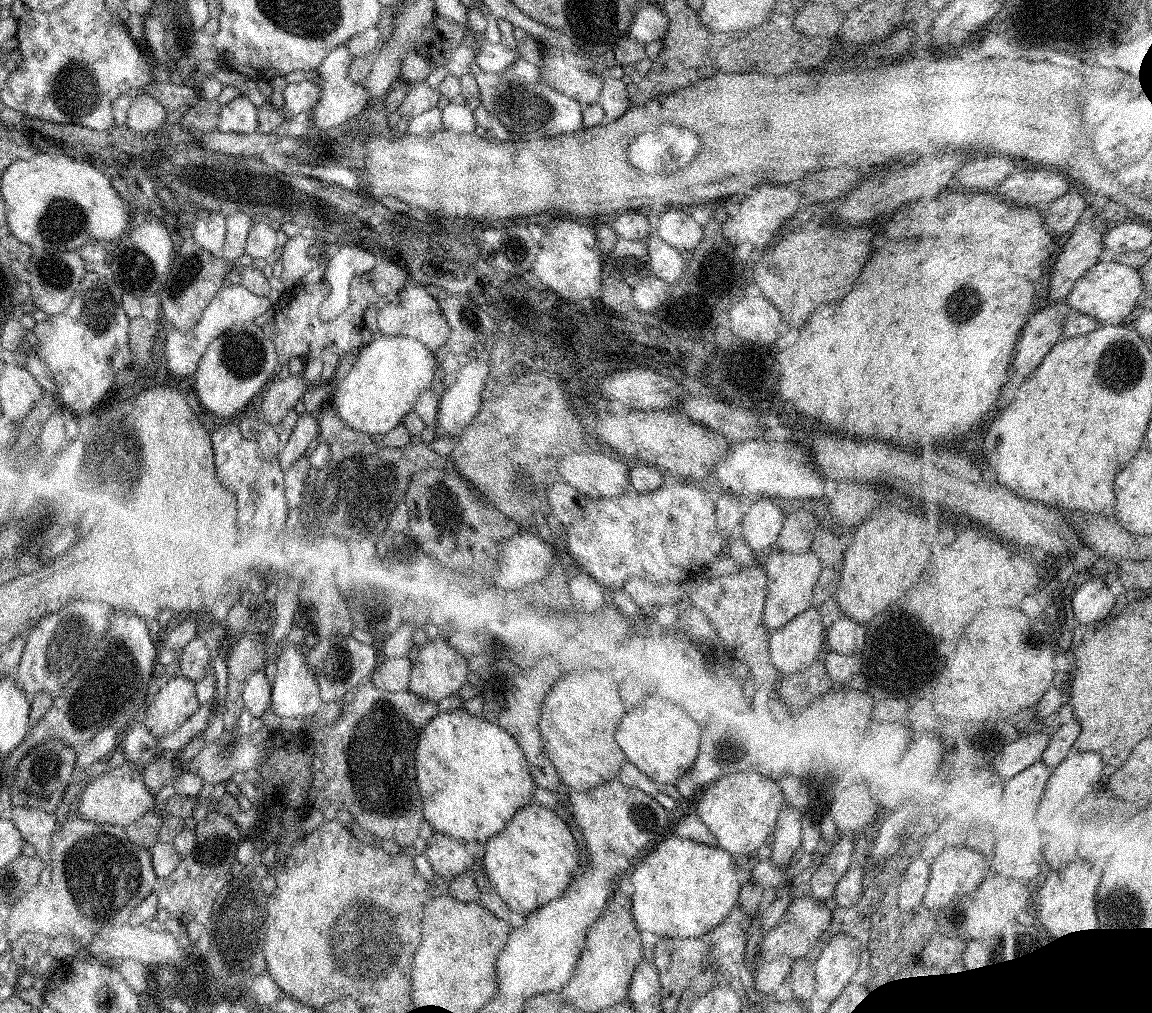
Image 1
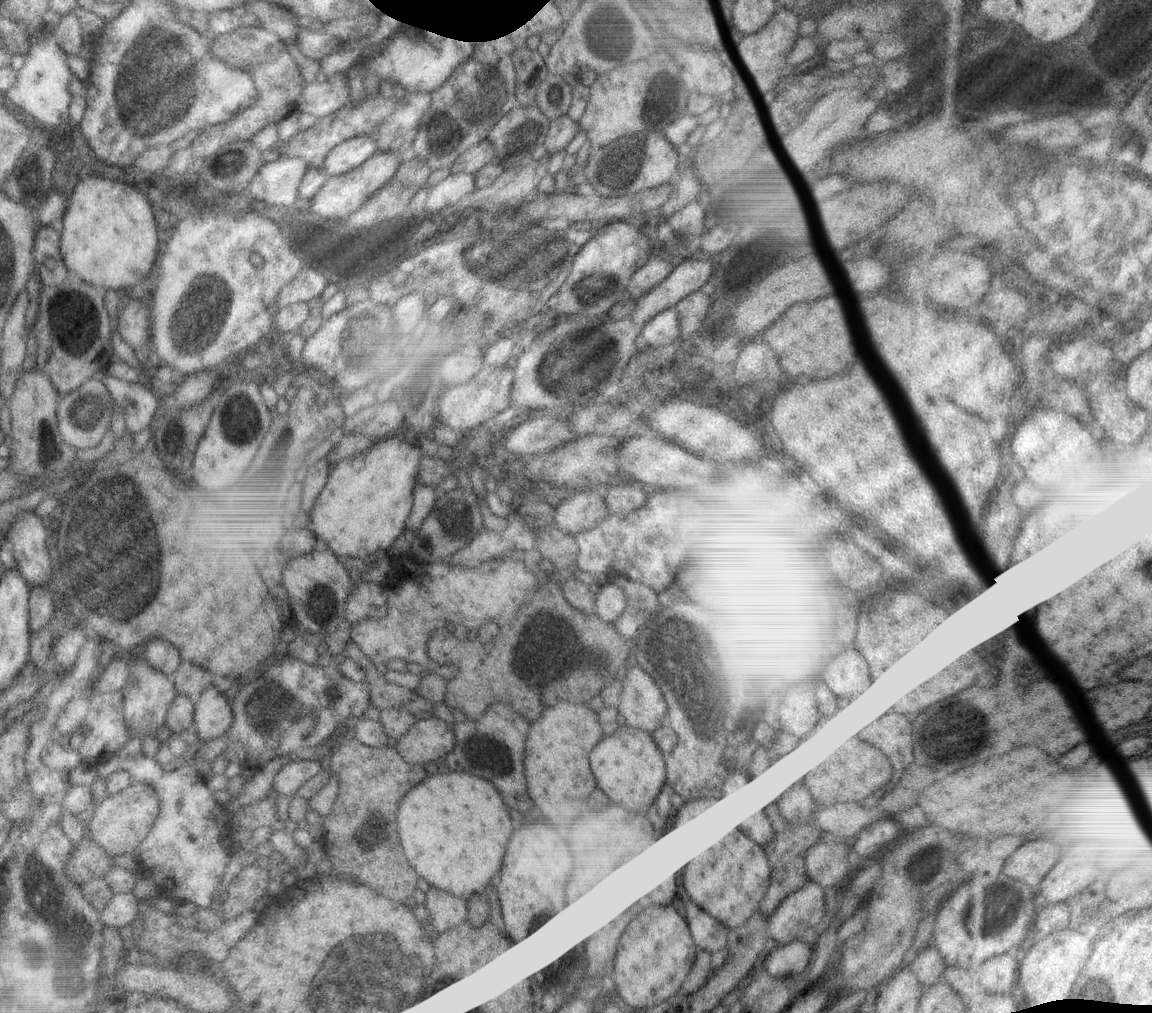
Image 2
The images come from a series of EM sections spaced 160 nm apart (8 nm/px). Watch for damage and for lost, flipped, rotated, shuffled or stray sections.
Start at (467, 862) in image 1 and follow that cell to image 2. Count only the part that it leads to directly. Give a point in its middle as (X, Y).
(443, 911)

